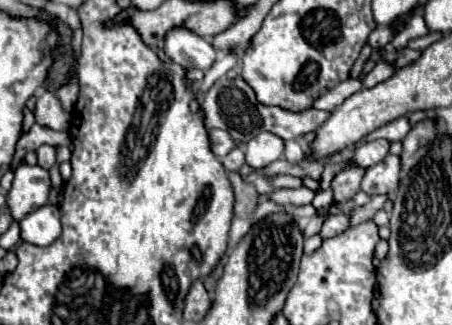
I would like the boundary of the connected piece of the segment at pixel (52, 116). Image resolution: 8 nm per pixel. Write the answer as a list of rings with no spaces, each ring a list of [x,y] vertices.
[[[43,91],[37,97],[35,119],[39,125],[45,125],[45,127],[55,129],[55,131],[69,129],[69,113],[63,109],[59,95],[55,91]]]

